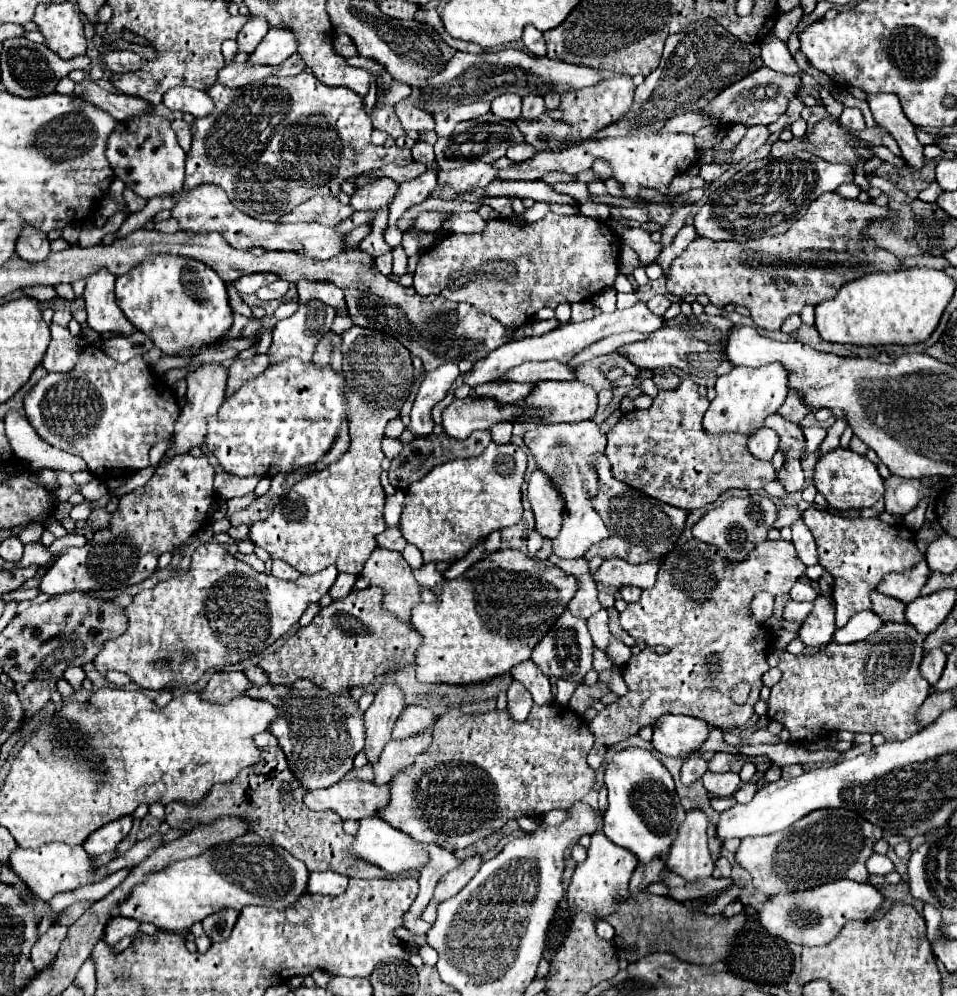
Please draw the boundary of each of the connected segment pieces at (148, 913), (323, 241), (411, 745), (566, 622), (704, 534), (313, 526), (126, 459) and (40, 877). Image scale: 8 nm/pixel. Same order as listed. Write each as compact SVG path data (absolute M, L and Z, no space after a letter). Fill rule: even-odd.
M249 833L231 843L209 847L197 857L181 859L161 871L149 873L145 881L135 885L129 899L113 909L111 917L121 915L137 919L139 923L153 923L159 929L181 931L227 907L243 909L245 905L267 905L285 909L305 893L309 877L309 871L305 871L305 863L295 859L289 851L271 845L269 839L257 833Z
M203 183L189 191L179 189L173 193L173 199L175 199L175 207L171 209L171 215L179 221L179 227L183 231L217 231L227 239L227 243L233 243L233 247L251 249L251 247L259 245L263 249L301 251L301 253L317 257L317 259L331 259L331 257L339 255L341 251L345 251L347 235L339 233L337 227L327 227L317 221L287 223L281 227L277 227L269 221L267 223L257 221L257 219L241 213L239 209L235 209L233 203L229 201L227 193L219 185L213 185L213 183Z
M427 729L427 731L421 731L413 737L409 737L409 739L387 743L379 761L373 763L375 783L379 783L379 785L389 783L397 771L407 767L407 763L413 763L415 755L419 755L421 751L425 751L425 747L429 747L431 731L433 729Z
M569 609L563 611L563 615L555 621L555 625L551 627L551 631L547 631L547 635L535 645L531 659L541 667L541 671L545 675L557 675L565 681L573 681L573 683L581 683L585 673L591 669L591 661L593 661L593 639L591 633L587 629L587 621L575 617Z
M749 495L749 497L729 497L719 507L707 511L695 525L693 537L713 543L727 553L729 561L741 561L749 555L749 551L767 539L767 529L773 527L775 519L775 503L765 495Z
M351 327L343 333L343 373L349 383L349 411L353 411L353 417L349 417L349 435L351 445L349 451L333 465L329 465L323 471L317 471L309 477L305 477L301 483L293 485L291 497L283 497L273 513L251 525L249 539L263 547L271 559L281 559L293 565L301 573L317 573L329 565L335 565L337 571L359 575L361 567L369 559L369 555L377 549L375 537L385 531L385 519L383 519L383 507L385 507L385 491L379 483L381 475L381 439L383 429L387 421L399 417L399 409L403 407L405 399L411 393L413 385L413 365L411 365L411 353L393 337L381 331L363 329L363 327Z
M85 347L73 371L47 373L43 379L39 379L25 395L23 409L41 439L57 449L81 457L101 481L113 479L117 475L129 475L147 467L149 449L173 435L173 425L179 417L179 407L172 390L167 385L155 385L155 377L141 355L135 355L127 363L119 363L97 347Z
M47 843L47 845L41 845L39 849L17 847L9 857L9 865L29 885L29 889L35 893L35 897L41 901L49 901L59 891L91 885L93 883L91 873L95 869L89 861L89 855L85 853L85 849L81 845L71 847L67 843Z

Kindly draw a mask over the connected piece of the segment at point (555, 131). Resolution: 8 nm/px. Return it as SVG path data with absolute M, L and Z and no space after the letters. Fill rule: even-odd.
M549 117L547 119L535 119L535 121L527 121L527 119L517 119L515 121L517 129L523 133L525 141L531 143L537 151L545 149L547 143L549 147L557 147L561 141L565 141L571 131L563 121L555 121Z

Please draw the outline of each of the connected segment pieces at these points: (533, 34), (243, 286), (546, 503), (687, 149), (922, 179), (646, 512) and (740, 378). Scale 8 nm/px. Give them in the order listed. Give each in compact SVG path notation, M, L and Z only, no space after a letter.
M527 25L523 31L523 43L527 47L529 53L537 55L537 57L545 57L547 55L547 45L543 39L543 33L537 31L533 25Z
M257 273L257 275L247 275L247 277L241 277L237 279L233 285L237 287L239 293L255 293L257 287L265 285L265 283L271 283L271 281L277 281L279 277L273 275L273 273Z
M537 467L529 479L529 501L535 513L535 529L555 539L555 535L561 531L561 515L563 515L563 497L559 489L553 485L553 481Z
M653 131L653 133L637 133L637 135L625 135L625 137L589 139L573 147L567 147L561 153L549 153L549 171L563 171L563 173L575 175L579 171L589 169L591 163L599 157L611 163L613 177L623 183L627 197L639 199L637 193L641 187L653 187L663 195L667 195L669 181L675 175L681 175L689 167L699 163L699 149L697 149L697 139L691 133Z
M883 161L877 169L875 175L891 181L895 187L899 187L901 191L905 191L911 199L917 199L919 191L923 191L927 185L933 183L935 179L935 165L937 161L927 161L919 171L905 165L893 165Z
M603 453L595 455L593 469L599 479L599 493L591 499L591 503L593 503L593 509L601 515L605 527L609 527L611 535L607 539L603 539L601 543L593 545L591 551L587 551L583 555L583 559L591 561L593 557L601 557L601 559L621 557L621 559L627 559L629 563L645 563L647 559L665 557L673 549L675 541L679 539L679 535L685 527L687 511L661 503L661 501L621 483L619 479L615 479L611 473L611 465Z
M781 363L763 365L757 369L751 367L733 367L727 375L721 375L715 383L717 397L711 401L705 417L703 427L709 433L745 433L751 435L763 423L763 419L775 413L789 391L789 373Z

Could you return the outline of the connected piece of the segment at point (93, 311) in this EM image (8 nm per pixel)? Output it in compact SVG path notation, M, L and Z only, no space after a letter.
M99 269L97 273L91 273L87 277L83 297L89 315L87 323L97 333L113 331L121 335L133 335L137 331L117 305L115 275L111 275L107 269Z

